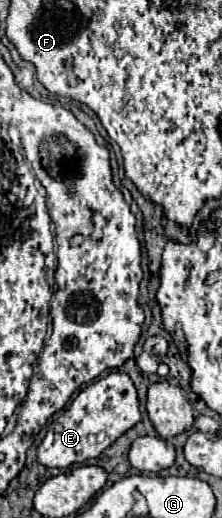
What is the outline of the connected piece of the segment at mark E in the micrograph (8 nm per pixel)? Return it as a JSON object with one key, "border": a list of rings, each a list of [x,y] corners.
{"border":[[[111,372],[83,388],[71,406],[57,416],[37,448],[37,460],[47,468],[67,468],[71,464],[81,464],[89,458],[97,458],[139,420],[139,400],[131,378],[121,372]]]}

